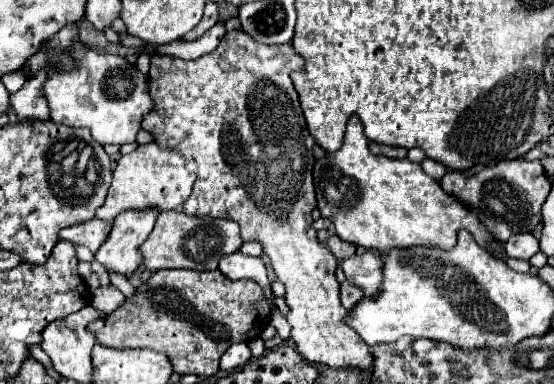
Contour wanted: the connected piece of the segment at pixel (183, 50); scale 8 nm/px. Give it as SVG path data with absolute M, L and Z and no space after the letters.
M217 22L211 30L207 30L201 38L197 40L191 40L191 42L175 42L175 44L167 44L167 46L155 46L155 50L159 54L173 54L173 56L179 56L179 58L187 58L187 60L193 60L193 58L199 58L203 54L209 54L211 50L217 48L219 40L223 38L225 34L225 24L223 22Z

